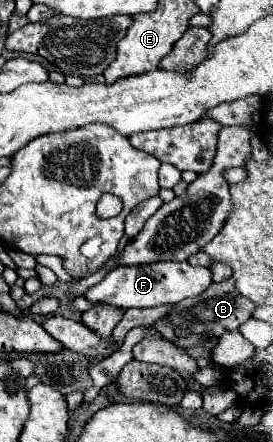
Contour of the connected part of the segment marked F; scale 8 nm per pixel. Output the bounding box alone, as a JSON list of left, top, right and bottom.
[86,261,212,307]

